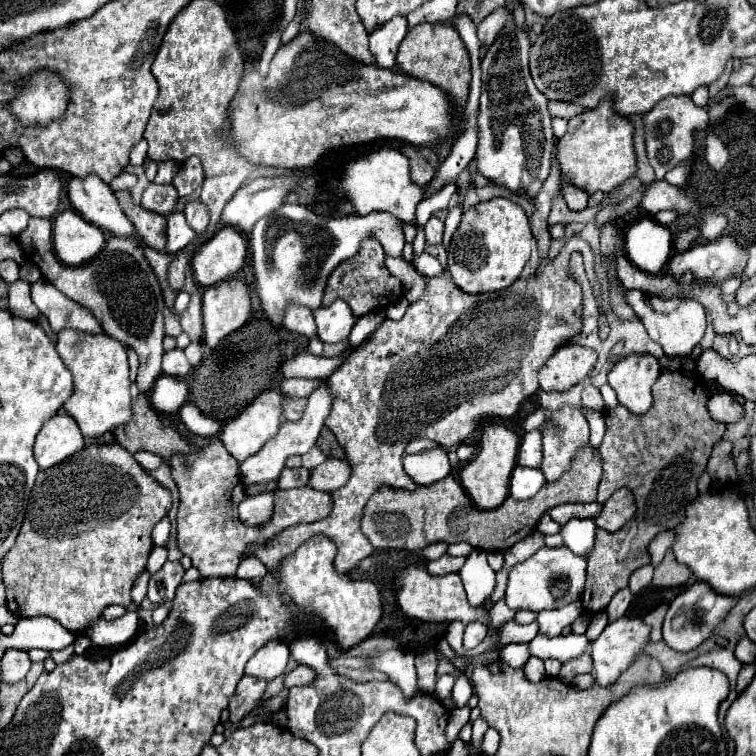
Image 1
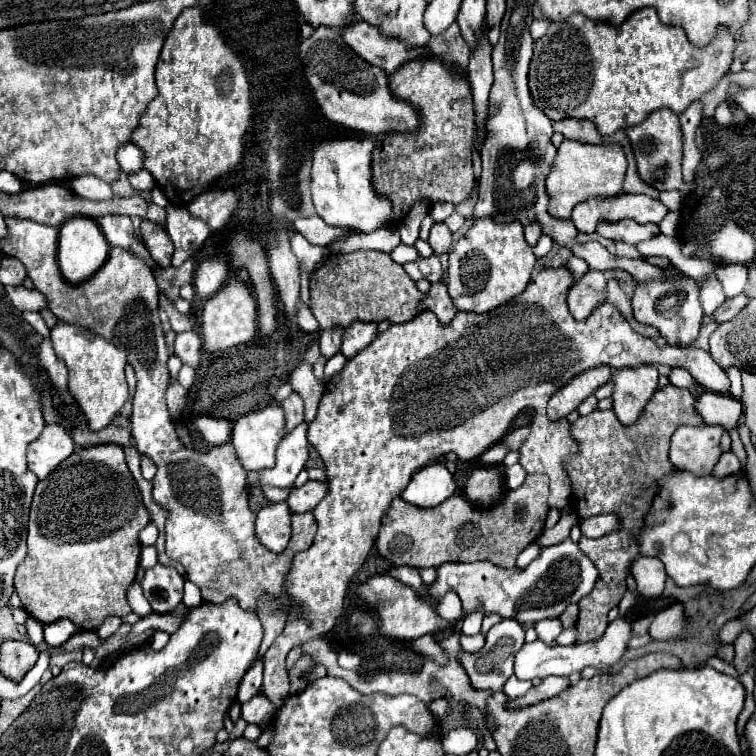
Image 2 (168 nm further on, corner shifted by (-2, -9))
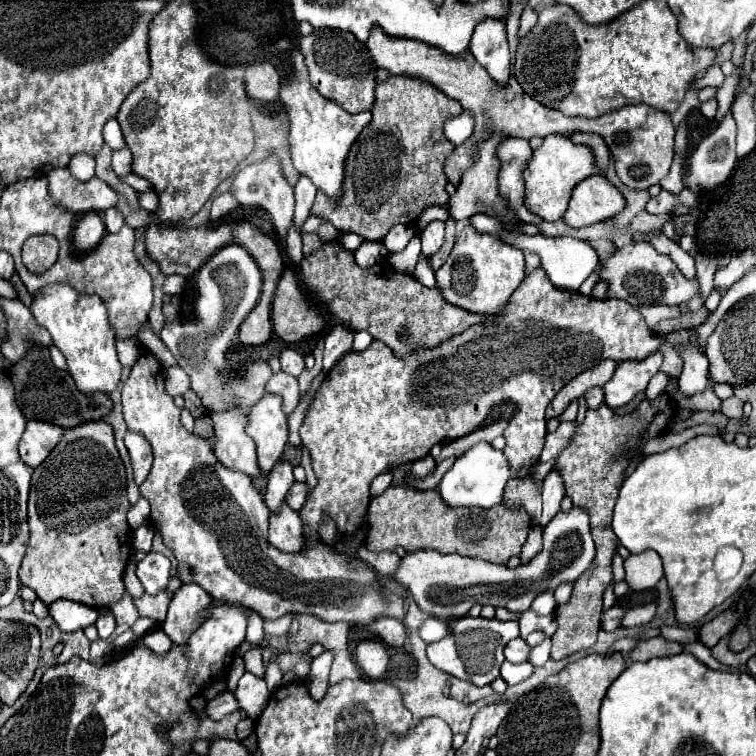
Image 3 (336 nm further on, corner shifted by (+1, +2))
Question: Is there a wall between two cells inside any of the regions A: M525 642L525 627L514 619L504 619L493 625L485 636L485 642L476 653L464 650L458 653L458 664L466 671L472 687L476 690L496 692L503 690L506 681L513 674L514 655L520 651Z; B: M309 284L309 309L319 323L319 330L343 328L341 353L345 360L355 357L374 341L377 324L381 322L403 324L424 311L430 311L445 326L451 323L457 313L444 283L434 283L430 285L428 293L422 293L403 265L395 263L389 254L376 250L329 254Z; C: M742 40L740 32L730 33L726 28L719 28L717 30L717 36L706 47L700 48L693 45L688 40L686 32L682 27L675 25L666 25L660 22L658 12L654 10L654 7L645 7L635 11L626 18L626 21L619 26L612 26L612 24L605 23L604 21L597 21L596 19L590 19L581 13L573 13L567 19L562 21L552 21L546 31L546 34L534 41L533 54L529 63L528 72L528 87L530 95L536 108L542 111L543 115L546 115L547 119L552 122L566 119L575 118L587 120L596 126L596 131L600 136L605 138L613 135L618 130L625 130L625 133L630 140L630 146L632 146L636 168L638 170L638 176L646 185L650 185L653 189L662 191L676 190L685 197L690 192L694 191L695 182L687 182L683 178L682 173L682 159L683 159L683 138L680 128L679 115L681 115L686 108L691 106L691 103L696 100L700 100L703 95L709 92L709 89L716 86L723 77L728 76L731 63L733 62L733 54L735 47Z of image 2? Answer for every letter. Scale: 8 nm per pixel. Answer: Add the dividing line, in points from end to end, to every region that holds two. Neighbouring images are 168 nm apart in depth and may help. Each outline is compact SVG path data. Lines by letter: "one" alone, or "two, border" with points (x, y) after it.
A: one
B: two, border (377, 323), (356, 320), (343, 329)
C: two, border (678, 115), (669, 108), (657, 108), (640, 122), (624, 129)

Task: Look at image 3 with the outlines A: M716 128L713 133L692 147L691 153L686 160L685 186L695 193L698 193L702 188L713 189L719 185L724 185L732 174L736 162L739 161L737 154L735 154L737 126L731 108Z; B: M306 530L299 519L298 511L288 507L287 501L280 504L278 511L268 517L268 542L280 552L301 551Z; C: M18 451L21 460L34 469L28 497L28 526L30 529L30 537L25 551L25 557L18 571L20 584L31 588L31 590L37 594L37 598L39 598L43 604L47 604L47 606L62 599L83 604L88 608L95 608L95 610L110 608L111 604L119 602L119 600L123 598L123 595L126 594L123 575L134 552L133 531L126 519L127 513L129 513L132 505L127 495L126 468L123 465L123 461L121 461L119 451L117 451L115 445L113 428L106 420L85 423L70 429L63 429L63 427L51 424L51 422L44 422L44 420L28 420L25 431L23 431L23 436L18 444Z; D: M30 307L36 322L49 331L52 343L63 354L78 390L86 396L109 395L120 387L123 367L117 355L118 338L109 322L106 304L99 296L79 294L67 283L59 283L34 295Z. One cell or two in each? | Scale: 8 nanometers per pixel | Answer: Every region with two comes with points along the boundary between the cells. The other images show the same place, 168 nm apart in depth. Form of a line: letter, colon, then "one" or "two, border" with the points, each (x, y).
A: one
B: one
C: two, border (64, 429), (61, 438), (50, 454), (34, 469)
D: one

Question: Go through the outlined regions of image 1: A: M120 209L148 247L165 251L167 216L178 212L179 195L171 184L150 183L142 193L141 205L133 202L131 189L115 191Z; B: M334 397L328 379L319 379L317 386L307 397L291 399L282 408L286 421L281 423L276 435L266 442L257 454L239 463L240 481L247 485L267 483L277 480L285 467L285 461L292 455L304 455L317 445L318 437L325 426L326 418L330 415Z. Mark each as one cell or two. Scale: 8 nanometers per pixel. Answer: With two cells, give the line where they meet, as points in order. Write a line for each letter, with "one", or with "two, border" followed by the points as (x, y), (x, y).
A: two, border (140, 205), (153, 211), (166, 217)
B: two, border (307, 397), (301, 417), (296, 421), (286, 421)

